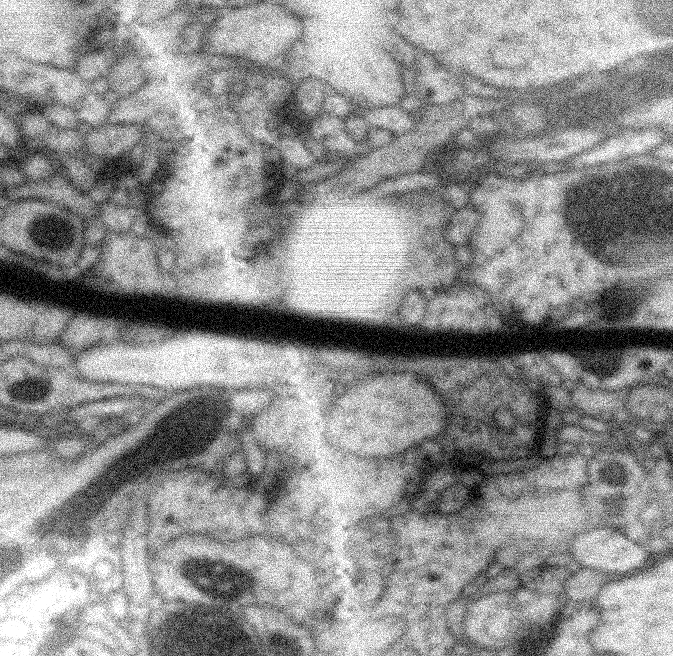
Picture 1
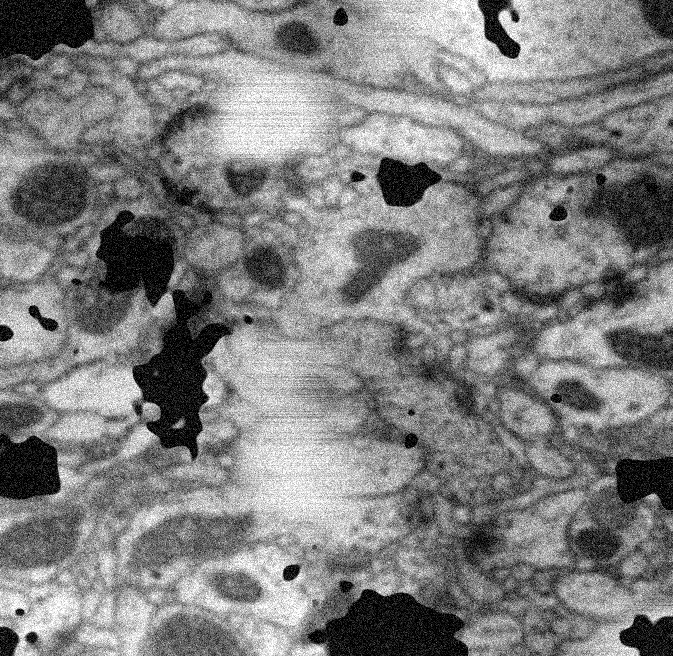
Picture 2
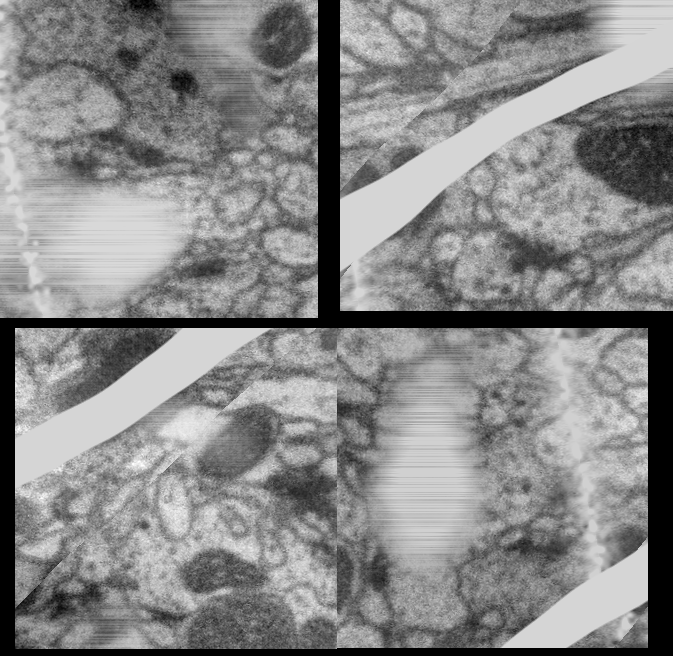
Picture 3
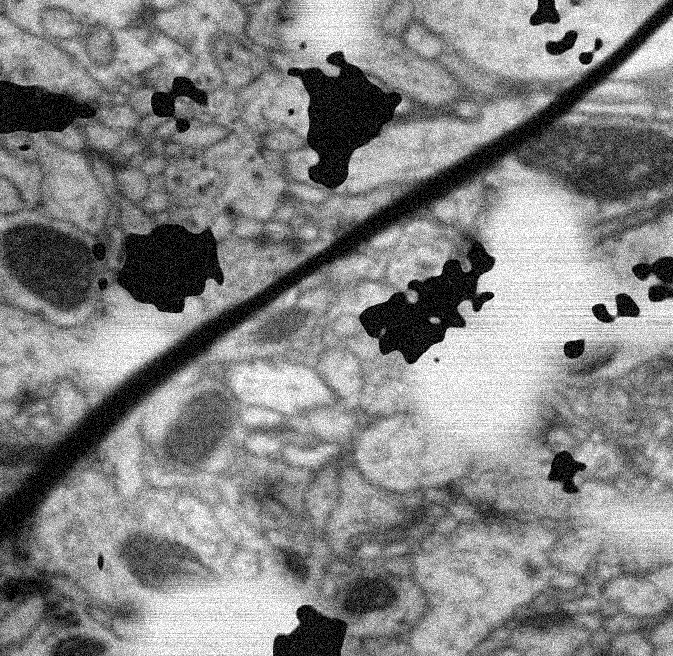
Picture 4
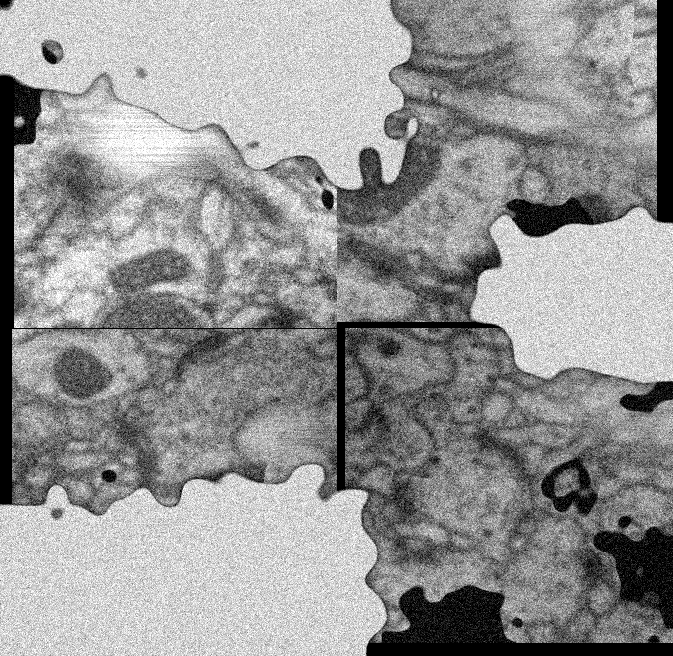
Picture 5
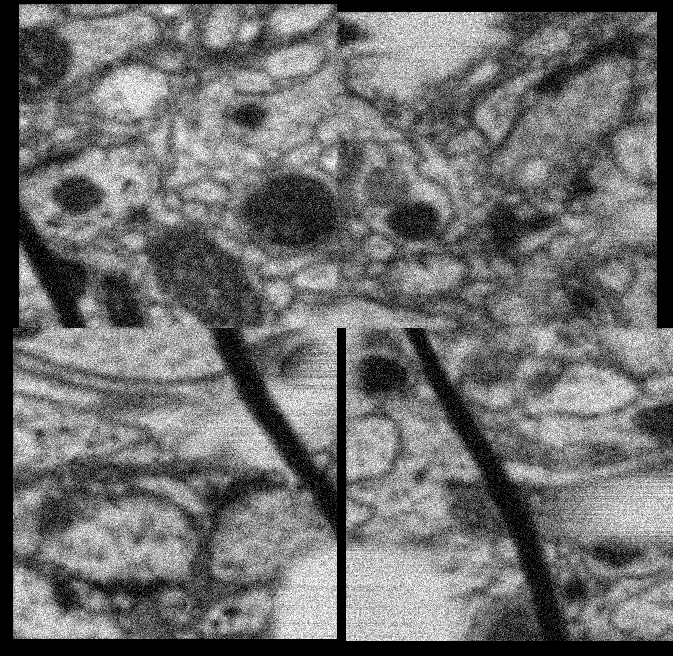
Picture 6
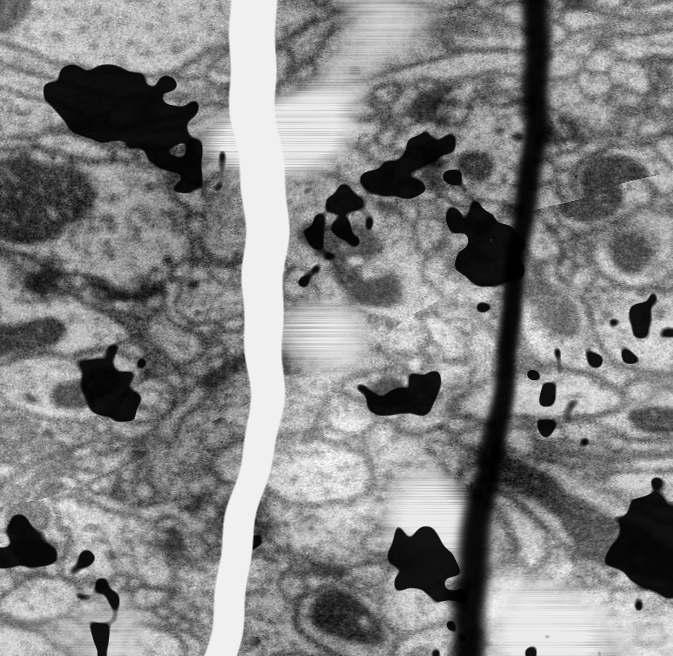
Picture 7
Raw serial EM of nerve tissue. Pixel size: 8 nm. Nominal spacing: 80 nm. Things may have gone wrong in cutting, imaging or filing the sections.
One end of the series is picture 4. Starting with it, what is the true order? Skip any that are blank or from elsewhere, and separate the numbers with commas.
4, 3, 5, 1, 7, 2, 6

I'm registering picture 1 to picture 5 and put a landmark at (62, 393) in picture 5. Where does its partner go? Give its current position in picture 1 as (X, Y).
(624, 373)

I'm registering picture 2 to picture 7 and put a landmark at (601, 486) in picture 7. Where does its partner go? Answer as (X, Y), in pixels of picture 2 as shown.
(66, 479)

